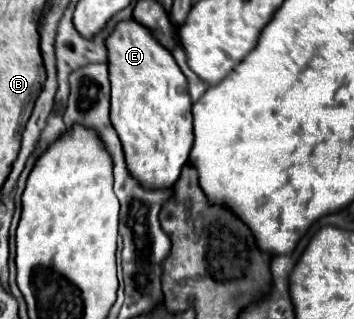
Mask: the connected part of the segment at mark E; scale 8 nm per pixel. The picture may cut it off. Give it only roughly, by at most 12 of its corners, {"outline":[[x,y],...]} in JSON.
{"outline":[[146,27],[106,39],[126,167],[170,189],[194,135],[188,83]]}

